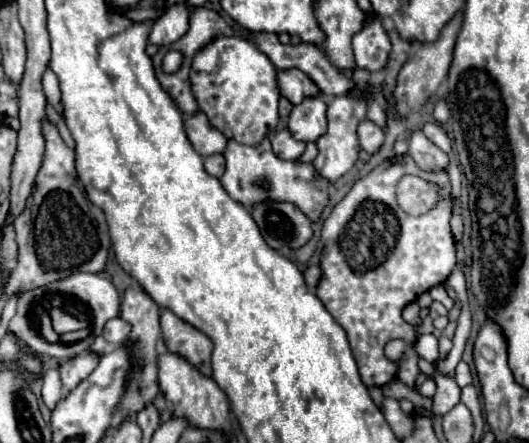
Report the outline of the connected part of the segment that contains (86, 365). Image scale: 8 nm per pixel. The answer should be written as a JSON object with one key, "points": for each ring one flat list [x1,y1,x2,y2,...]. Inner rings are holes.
{"points":[[85,351,69,361,65,361,59,369,61,373,61,381,67,389,75,389,99,363,99,353,93,353,93,351]]}

